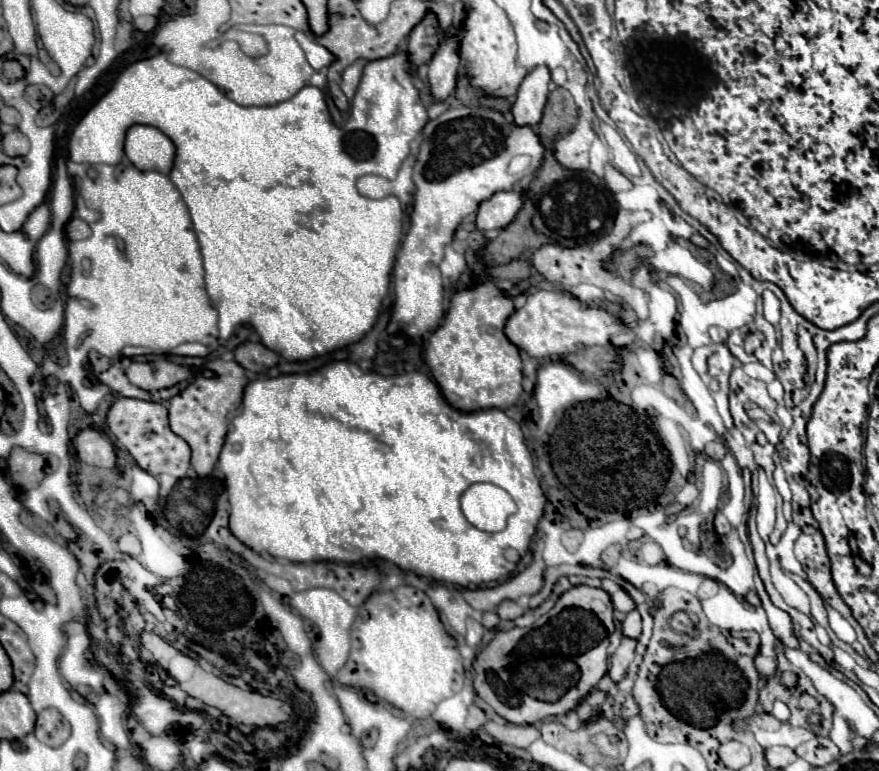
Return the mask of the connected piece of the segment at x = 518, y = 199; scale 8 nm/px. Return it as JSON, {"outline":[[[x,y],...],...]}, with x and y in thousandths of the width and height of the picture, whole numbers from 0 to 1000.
{"outline":[[[572,248],[563,250],[556,256],[556,261],[549,261],[545,266],[540,292],[545,300],[563,300],[577,294],[588,274],[593,271],[595,263],[595,250],[584,250],[584,248]]]}

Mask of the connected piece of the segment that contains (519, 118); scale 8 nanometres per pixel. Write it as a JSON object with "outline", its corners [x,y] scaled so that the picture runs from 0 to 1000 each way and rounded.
{"outline":[[[611,87],[602,95],[590,110],[586,134],[584,134],[584,157],[588,162],[611,162],[618,152],[618,139],[625,123],[627,97],[622,87]]]}

